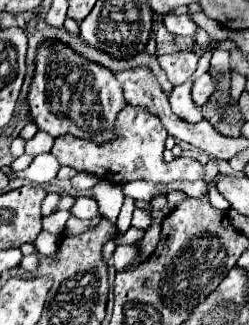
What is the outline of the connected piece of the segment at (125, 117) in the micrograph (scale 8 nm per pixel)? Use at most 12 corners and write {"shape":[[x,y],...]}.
{"shape":[[125,106],[117,140],[59,136],[63,166],[101,180],[199,180],[191,158],[163,160],[167,130],[143,108]]}

